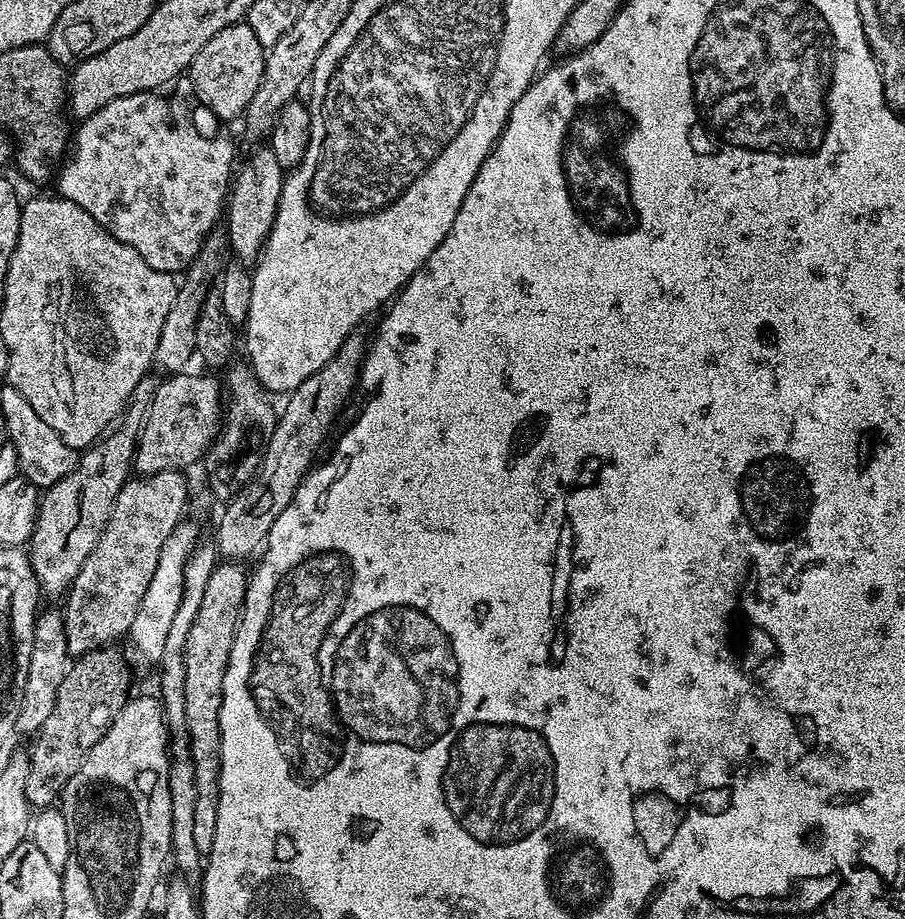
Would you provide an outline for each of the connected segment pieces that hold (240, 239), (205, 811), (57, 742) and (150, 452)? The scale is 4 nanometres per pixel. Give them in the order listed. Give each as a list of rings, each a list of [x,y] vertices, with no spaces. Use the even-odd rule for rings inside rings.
[[[264,146],[257,152],[252,152],[244,161],[239,161],[234,175],[230,181],[230,187],[226,193],[226,231],[228,233],[228,247],[231,255],[240,262],[252,262],[264,251],[264,243],[268,241],[270,230],[274,226],[274,218],[278,214],[278,198],[282,194],[286,169],[274,158],[271,147]]]
[[[240,562],[217,563],[210,574],[203,595],[202,606],[195,615],[185,646],[185,708],[189,727],[190,754],[194,760],[194,782],[198,800],[195,807],[194,830],[201,849],[211,848],[214,830],[218,826],[218,798],[220,797],[220,711],[222,710],[222,682],[226,666],[230,664],[230,650],[234,642],[236,624],[244,605],[249,573]]]
[[[114,646],[99,648],[77,657],[67,670],[66,677],[58,686],[57,701],[54,702],[53,713],[46,718],[43,726],[37,732],[35,744],[32,752],[29,753],[30,771],[26,778],[26,798],[31,807],[41,809],[51,807],[64,791],[66,782],[78,772],[78,768],[85,760],[86,754],[93,748],[95,742],[112,725],[114,718],[117,717],[119,710],[125,704],[130,691],[130,673],[125,655],[115,649]]]
[[[185,370],[169,375],[156,385],[154,402],[150,402],[150,414],[146,414],[146,422],[136,443],[134,468],[141,477],[172,469],[188,470],[191,464],[199,465],[220,433],[226,407],[222,399],[221,381],[217,377],[215,380],[212,374],[191,376],[190,373]]]

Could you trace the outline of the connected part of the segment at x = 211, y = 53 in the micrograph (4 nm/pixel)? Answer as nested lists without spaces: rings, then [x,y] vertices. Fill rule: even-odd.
[[[247,22],[218,30],[218,34],[198,50],[190,69],[192,88],[197,98],[220,120],[243,117],[250,98],[254,98],[254,90],[258,90],[258,82],[262,82],[265,55],[265,48]]]

